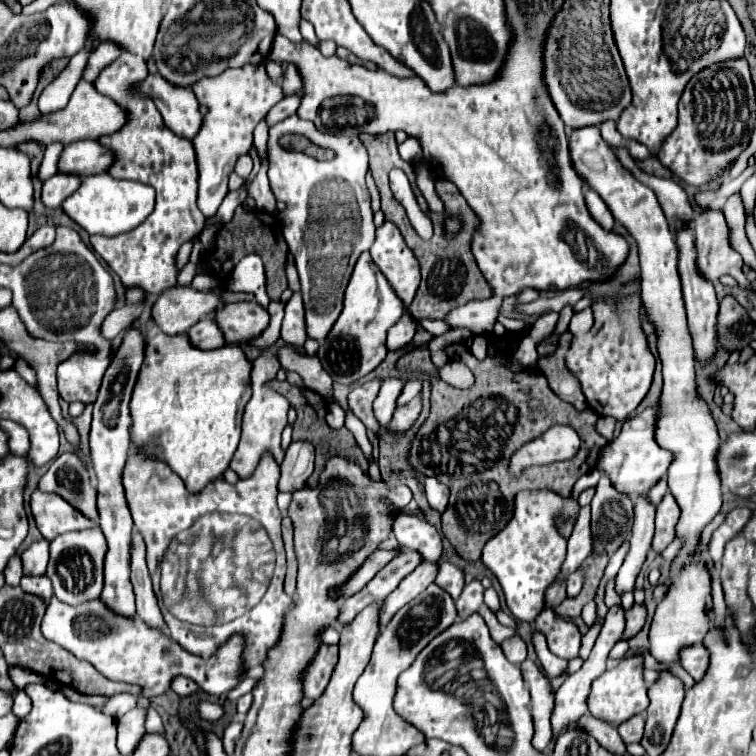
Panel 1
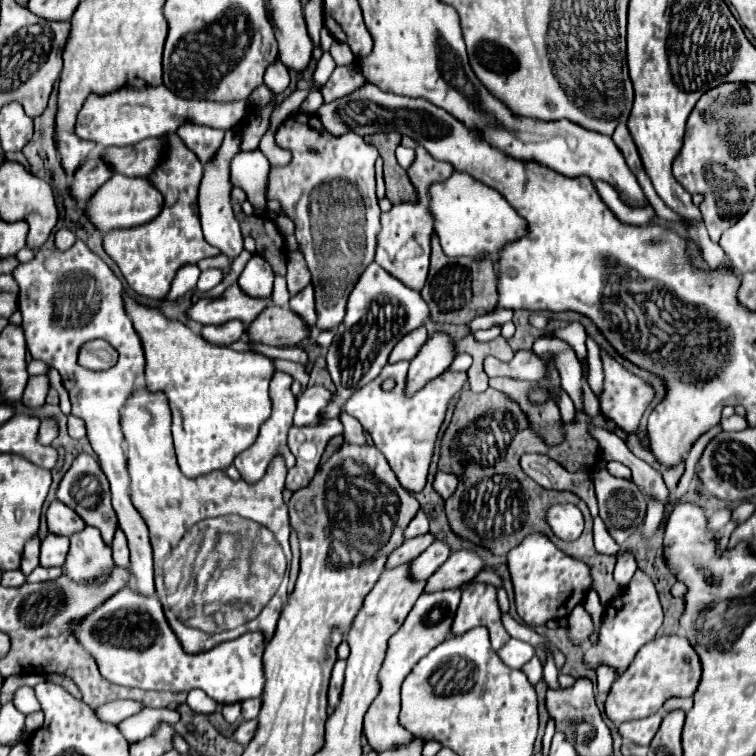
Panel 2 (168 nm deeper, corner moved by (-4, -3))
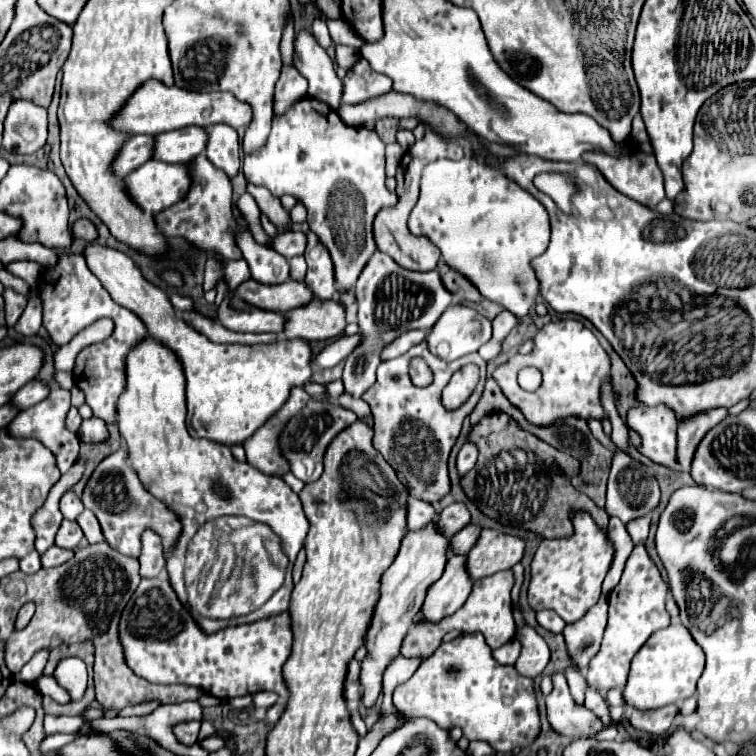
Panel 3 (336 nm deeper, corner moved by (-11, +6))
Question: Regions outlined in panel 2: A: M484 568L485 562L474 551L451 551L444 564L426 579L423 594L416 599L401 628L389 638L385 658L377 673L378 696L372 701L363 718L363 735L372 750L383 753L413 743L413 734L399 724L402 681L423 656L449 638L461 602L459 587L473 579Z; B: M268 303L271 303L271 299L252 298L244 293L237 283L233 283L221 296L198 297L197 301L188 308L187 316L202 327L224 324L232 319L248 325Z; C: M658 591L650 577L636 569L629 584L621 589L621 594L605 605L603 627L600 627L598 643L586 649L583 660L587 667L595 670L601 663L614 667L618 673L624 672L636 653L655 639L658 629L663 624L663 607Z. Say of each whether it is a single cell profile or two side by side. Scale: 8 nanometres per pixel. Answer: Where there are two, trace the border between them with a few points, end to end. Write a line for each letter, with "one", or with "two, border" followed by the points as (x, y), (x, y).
A: two, border (458, 589), (447, 588), (423, 593)
B: one
C: one

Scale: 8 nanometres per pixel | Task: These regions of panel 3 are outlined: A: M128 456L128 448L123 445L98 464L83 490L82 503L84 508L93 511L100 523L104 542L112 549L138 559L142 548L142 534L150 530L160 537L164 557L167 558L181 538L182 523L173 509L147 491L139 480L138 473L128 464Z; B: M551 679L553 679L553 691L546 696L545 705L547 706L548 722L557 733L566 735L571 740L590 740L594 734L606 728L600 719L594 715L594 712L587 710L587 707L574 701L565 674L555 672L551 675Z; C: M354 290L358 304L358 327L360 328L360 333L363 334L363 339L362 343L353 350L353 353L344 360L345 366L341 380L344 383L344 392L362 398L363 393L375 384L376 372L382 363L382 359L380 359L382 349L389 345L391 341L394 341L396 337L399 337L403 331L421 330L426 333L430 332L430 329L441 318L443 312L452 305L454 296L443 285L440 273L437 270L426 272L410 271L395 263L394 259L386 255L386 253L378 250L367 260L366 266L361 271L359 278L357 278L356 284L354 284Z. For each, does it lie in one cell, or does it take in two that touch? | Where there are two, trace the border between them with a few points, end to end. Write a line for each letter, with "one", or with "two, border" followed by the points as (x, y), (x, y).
A: one
B: one
C: one

